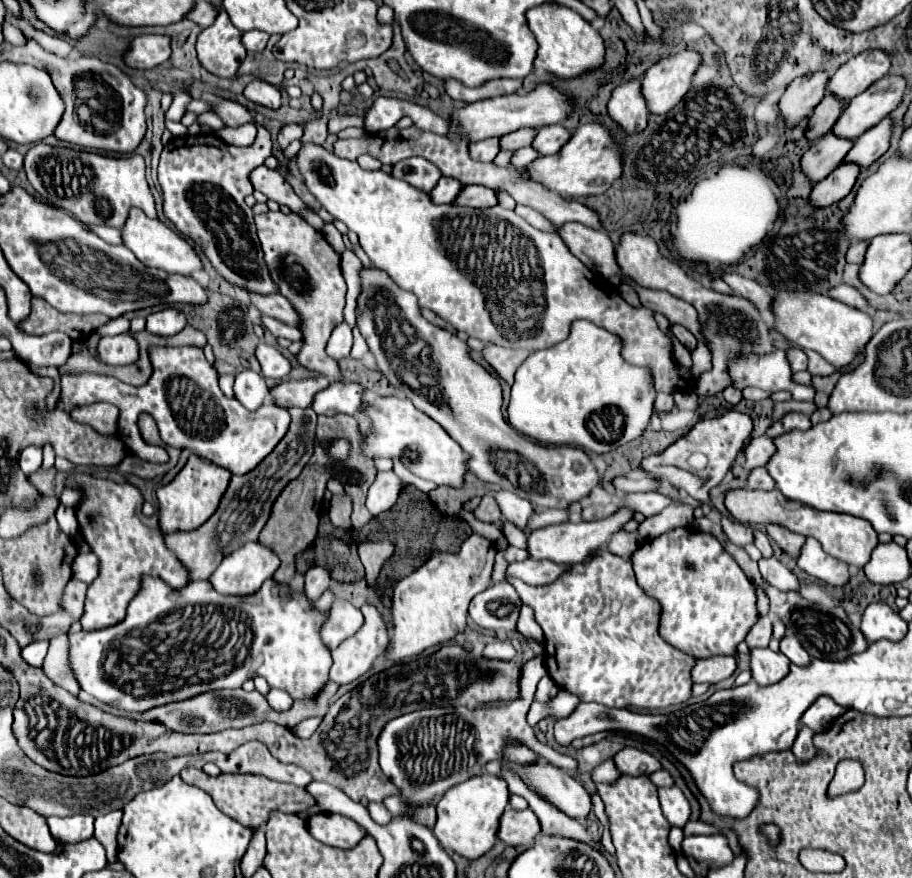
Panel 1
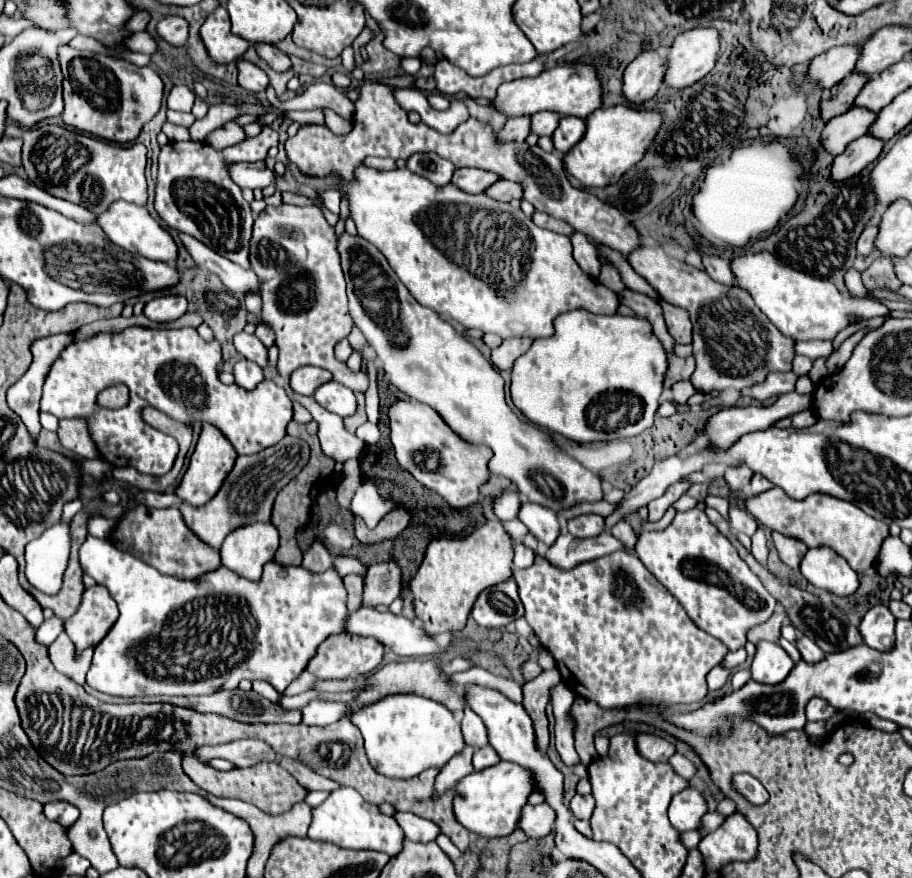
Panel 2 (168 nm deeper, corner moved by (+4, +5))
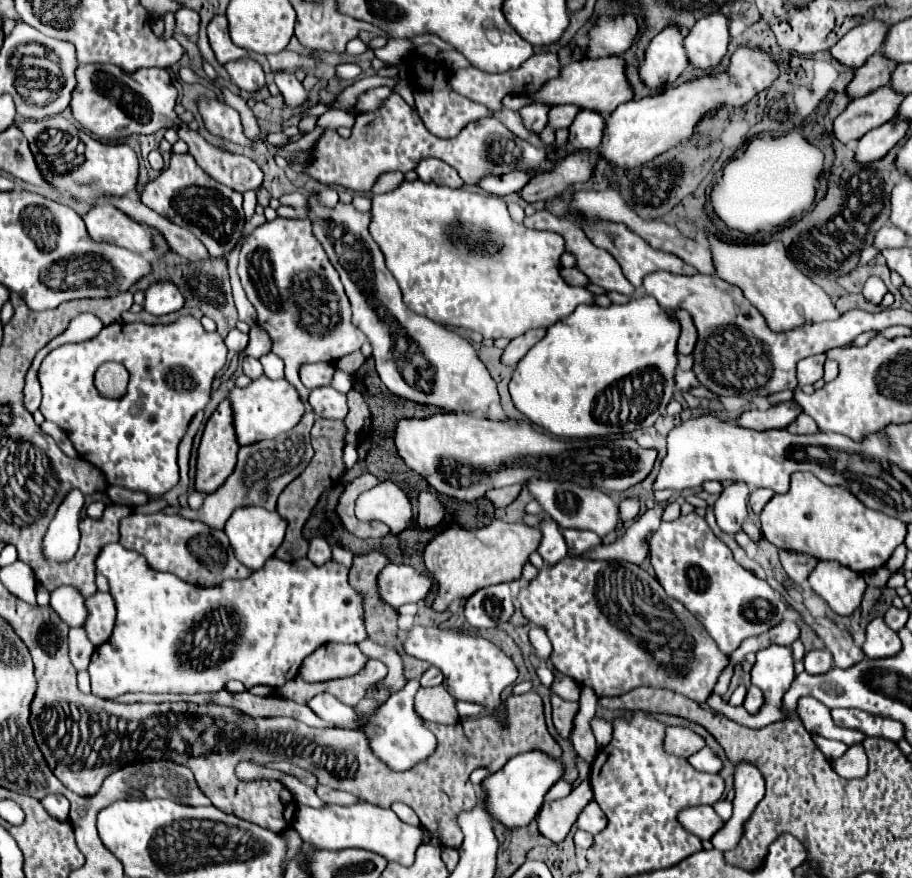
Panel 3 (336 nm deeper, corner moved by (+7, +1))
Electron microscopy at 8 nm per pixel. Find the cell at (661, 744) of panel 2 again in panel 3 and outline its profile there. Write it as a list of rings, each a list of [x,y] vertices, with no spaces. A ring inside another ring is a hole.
[[[668,727],[662,745],[664,745],[666,753],[686,759],[704,747],[704,739],[682,727]]]

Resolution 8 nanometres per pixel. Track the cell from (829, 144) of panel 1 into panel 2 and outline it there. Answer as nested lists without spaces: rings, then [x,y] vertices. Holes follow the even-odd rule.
[[[851,107],[847,113],[837,115],[825,123],[821,141],[829,153],[841,155],[853,139],[857,139],[869,131],[869,127],[875,119],[877,119],[877,113],[873,113],[869,109]]]

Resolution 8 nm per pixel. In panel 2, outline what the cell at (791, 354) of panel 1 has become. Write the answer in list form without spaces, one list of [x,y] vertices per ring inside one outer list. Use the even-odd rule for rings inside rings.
[[[795,355],[795,359],[793,359],[793,373],[807,375],[811,371],[811,367],[813,367],[813,359],[809,359],[805,355]]]

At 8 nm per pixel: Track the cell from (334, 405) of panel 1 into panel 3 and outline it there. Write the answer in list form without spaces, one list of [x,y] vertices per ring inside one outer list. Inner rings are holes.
[[[318,387],[310,393],[310,405],[318,417],[344,419],[348,415],[346,395],[334,387]]]

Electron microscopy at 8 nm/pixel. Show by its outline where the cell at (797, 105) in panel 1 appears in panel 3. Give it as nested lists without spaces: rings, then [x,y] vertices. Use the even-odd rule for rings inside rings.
[[[880,21],[862,23],[858,27],[854,27],[850,33],[846,33],[830,49],[830,55],[844,67],[856,71],[868,61],[868,57],[872,57],[876,51],[880,51],[886,29],[888,29],[888,25],[882,25]]]

